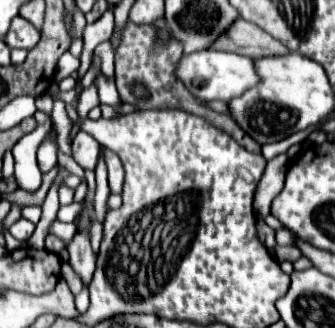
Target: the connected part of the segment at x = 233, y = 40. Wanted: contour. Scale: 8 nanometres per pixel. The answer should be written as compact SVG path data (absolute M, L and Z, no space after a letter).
M238 18L222 36L212 44L214 50L234 52L240 56L248 56L252 60L258 60L262 56L282 56L288 54L288 50L268 36L260 26Z

